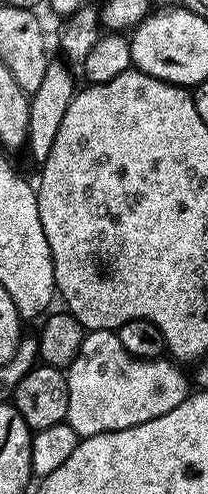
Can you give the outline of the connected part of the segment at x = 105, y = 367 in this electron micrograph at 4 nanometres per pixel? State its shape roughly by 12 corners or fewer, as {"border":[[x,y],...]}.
{"border":[[88,331],[66,369],[66,421],[31,437],[48,476],[84,436],[169,414],[178,363]]}

